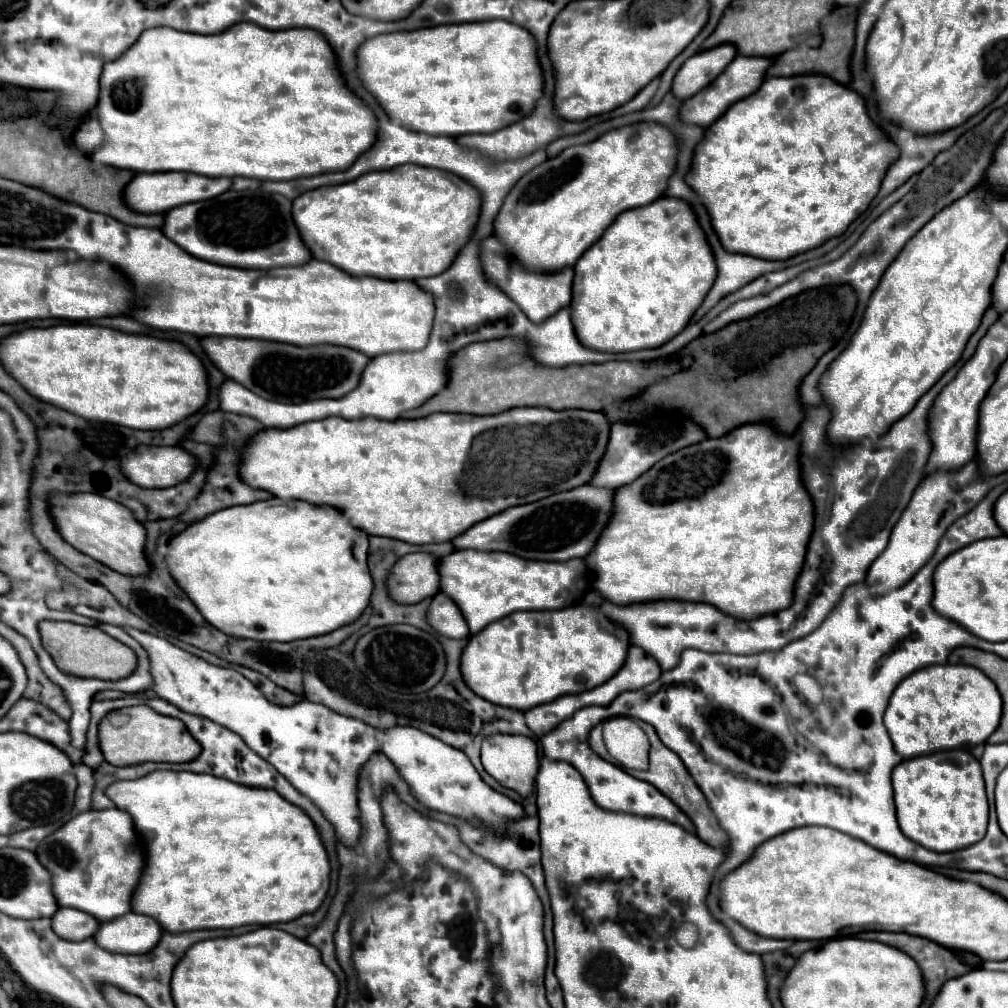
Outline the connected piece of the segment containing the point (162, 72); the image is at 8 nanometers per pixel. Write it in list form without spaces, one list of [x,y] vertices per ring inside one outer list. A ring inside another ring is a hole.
[[[241,22],[233,24],[221,34],[189,34],[171,28],[153,28],[145,30],[139,40],[129,48],[121,58],[107,62],[101,74],[101,96],[99,104],[93,108],[91,120],[75,132],[77,146],[95,162],[109,164],[115,168],[125,168],[133,172],[193,172],[201,176],[245,176],[259,180],[295,180],[307,178],[321,172],[337,172],[341,168],[349,168],[357,156],[373,148],[373,140],[377,140],[375,130],[375,114],[373,110],[347,88],[347,82],[339,70],[337,56],[333,56],[333,48],[325,44],[325,36],[321,32],[313,32],[311,28],[289,28],[285,32],[269,32],[267,28],[257,28],[257,24]]]

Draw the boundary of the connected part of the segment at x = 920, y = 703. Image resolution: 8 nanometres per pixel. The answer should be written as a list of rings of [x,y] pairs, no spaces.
[[[937,664],[913,672],[895,688],[885,712],[887,732],[893,740],[895,750],[903,758],[965,748],[967,744],[969,748],[975,748],[995,732],[999,720],[1001,720],[1001,694],[997,692],[997,686],[979,668],[971,668],[967,664]]]

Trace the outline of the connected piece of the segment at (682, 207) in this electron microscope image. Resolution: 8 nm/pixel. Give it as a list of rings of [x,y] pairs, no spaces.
[[[663,196],[659,200],[655,200],[653,204],[647,204],[645,208],[635,208],[629,212],[621,212],[617,216],[617,220],[605,230],[605,236],[601,236],[601,240],[597,244],[593,244],[575,264],[575,280],[573,280],[573,300],[571,300],[571,316],[573,316],[573,324],[577,328],[577,336],[579,340],[593,348],[593,350],[601,350],[601,352],[633,352],[633,350],[643,350],[643,348],[657,348],[661,344],[665,344],[667,340],[671,340],[673,336],[677,336],[691,320],[691,316],[695,314],[695,310],[701,306],[703,298],[707,296],[707,292],[711,290],[713,282],[717,278],[717,264],[715,264],[715,256],[711,252],[711,246],[705,238],[703,228],[697,222],[697,216],[691,208],[691,204],[687,200],[681,198],[669,198]]]

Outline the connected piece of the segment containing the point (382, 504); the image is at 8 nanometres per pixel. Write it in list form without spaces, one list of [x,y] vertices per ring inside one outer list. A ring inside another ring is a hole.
[[[525,406],[525,408],[511,408],[501,414],[493,416],[473,416],[473,414],[431,414],[427,418],[417,418],[417,420],[395,420],[395,422],[385,422],[379,418],[361,418],[361,420],[345,420],[345,418],[325,418],[319,422],[305,422],[289,430],[263,430],[261,434],[253,436],[253,440],[247,444],[243,452],[243,462],[241,462],[241,478],[253,486],[253,488],[263,488],[271,492],[277,498],[283,500],[305,500],[311,504],[329,504],[339,508],[357,528],[363,528],[369,534],[375,536],[387,536],[387,538],[397,538],[403,542],[411,544],[437,544],[437,542],[449,542],[457,538],[461,532],[469,530],[473,524],[495,516],[497,512],[503,512],[505,508],[517,506],[517,504],[529,504],[533,500],[541,500],[545,496],[551,496],[553,492],[565,492],[569,488],[577,488],[581,484],[587,484],[593,474],[595,466],[601,460],[607,440],[609,440],[609,430],[611,422],[603,412],[591,412],[591,410],[551,410],[545,406]],[[467,438],[473,438],[471,450],[467,452]]]

